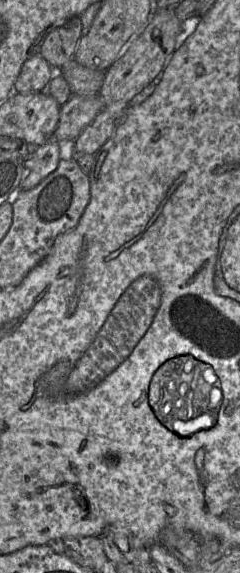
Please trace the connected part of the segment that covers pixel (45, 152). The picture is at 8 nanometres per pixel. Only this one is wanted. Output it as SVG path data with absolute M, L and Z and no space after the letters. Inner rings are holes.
M50 140L38 147L32 147L30 157L24 162L20 190L29 190L54 172L60 161L60 143Z

